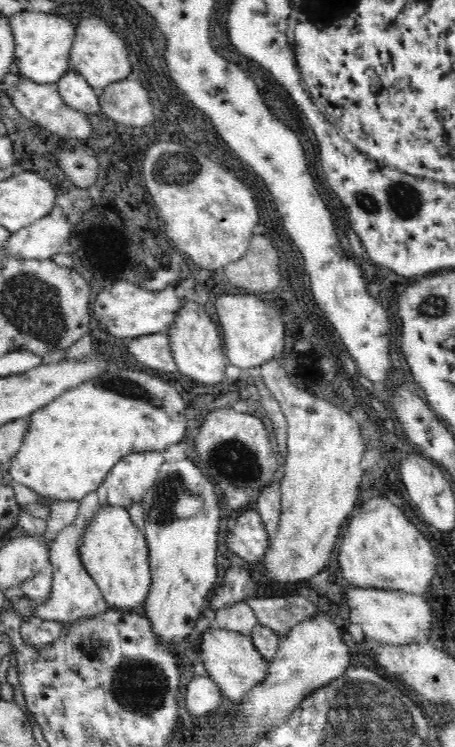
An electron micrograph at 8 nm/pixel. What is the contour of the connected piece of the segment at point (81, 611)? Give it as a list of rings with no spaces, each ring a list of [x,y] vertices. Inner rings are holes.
[[[96,492],[84,496],[79,501],[80,509],[78,515],[71,525],[65,526],[51,542],[49,557],[53,569],[52,592],[44,604],[37,605],[35,615],[42,620],[56,620],[64,623],[74,623],[78,619],[93,617],[103,612],[110,612],[111,608],[105,601],[102,591],[97,583],[85,570],[80,557],[80,540],[84,536],[84,530],[88,524],[92,524],[92,518],[96,516],[101,508],[100,498]]]

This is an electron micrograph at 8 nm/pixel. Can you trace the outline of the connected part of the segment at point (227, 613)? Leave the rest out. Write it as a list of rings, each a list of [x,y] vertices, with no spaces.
[[[242,601],[217,610],[212,628],[225,629],[245,636],[252,636],[252,630],[257,624],[257,616],[253,608],[250,608],[248,603]]]

